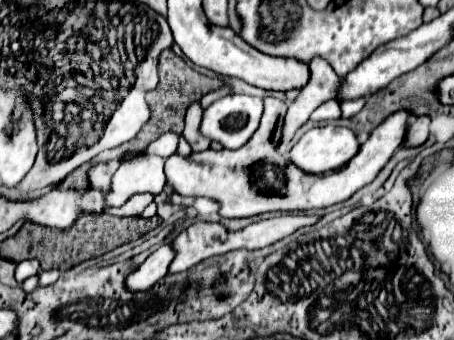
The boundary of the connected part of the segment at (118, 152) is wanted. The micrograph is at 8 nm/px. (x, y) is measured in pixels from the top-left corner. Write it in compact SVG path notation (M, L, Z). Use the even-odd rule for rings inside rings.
M164 50L160 54L160 60L158 60L158 76L160 76L160 82L156 86L156 90L148 92L148 106L152 110L152 116L150 120L142 126L142 132L132 138L130 142L124 142L120 144L118 148L112 148L112 150L106 150L100 154L100 160L110 160L110 158L124 158L126 154L138 154L144 150L144 146L148 146L152 140L156 140L158 136L166 134L166 132L176 132L176 134L182 134L184 130L184 114L188 110L188 106L192 102L198 102L204 94L212 92L212 90L218 90L218 82L212 80L212 78L192 78L192 68L184 64L184 60L180 56L176 56L172 50Z

